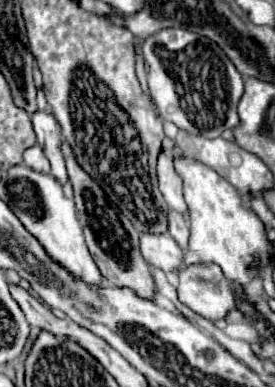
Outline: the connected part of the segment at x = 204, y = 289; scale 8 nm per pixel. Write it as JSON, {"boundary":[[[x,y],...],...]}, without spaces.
{"boundary":[[[188,265],[178,271],[178,297],[198,315],[216,321],[234,309],[230,281],[218,265]]]}

